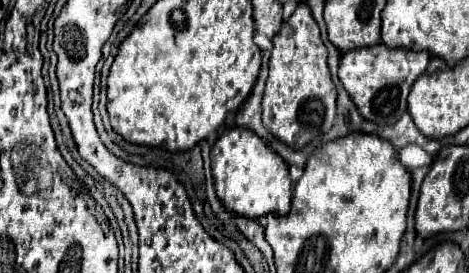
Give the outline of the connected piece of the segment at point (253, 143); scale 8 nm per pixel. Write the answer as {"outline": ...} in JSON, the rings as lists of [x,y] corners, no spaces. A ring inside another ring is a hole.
{"outline":[[[228,129],[214,143],[210,159],[214,189],[226,211],[248,219],[258,219],[268,213],[286,215],[290,211],[292,181],[288,175],[288,165],[256,133],[250,133],[250,129]]]}

